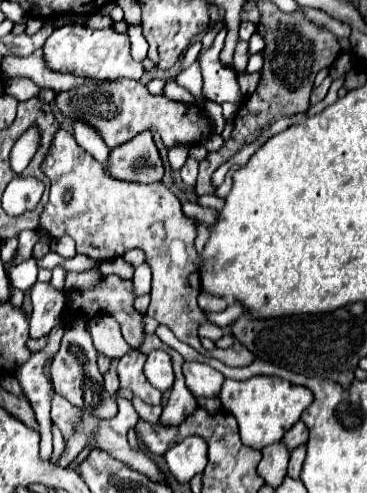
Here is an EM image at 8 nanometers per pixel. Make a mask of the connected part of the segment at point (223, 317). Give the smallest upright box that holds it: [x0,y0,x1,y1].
[207,304,240,327]

